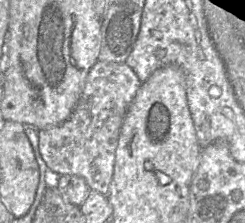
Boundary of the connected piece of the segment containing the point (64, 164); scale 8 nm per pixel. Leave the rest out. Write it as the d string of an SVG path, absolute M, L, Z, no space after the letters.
M98 61L88 72L82 94L70 117L62 124L39 130L39 150L48 168L60 175L76 175L85 179L91 190L107 196L114 174L116 149L121 127L141 82L127 63Z

